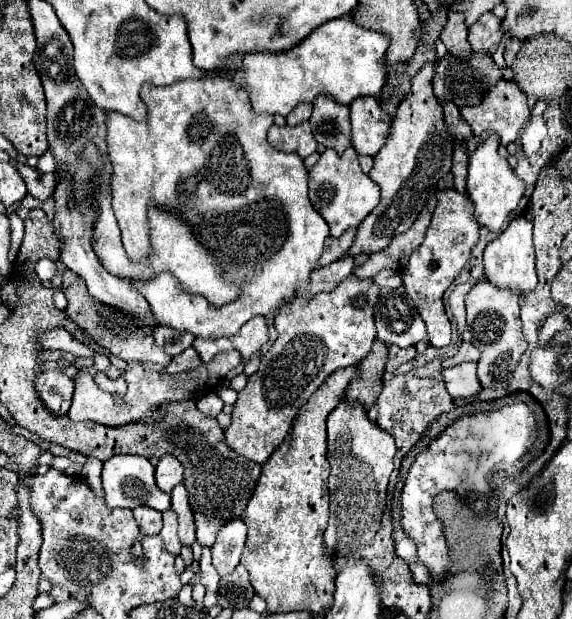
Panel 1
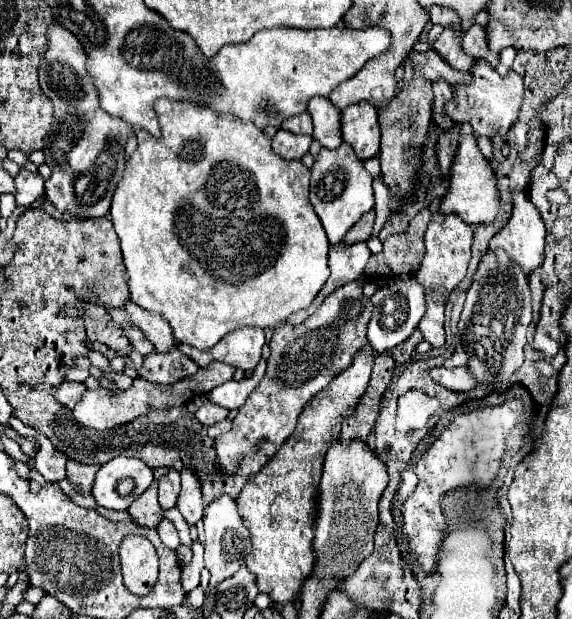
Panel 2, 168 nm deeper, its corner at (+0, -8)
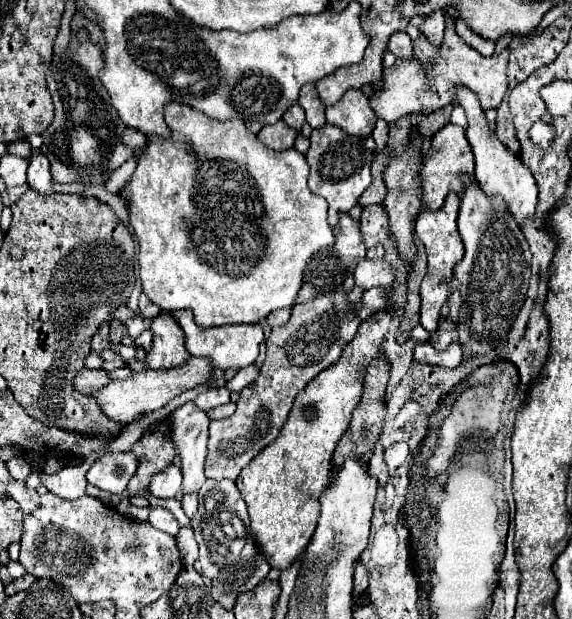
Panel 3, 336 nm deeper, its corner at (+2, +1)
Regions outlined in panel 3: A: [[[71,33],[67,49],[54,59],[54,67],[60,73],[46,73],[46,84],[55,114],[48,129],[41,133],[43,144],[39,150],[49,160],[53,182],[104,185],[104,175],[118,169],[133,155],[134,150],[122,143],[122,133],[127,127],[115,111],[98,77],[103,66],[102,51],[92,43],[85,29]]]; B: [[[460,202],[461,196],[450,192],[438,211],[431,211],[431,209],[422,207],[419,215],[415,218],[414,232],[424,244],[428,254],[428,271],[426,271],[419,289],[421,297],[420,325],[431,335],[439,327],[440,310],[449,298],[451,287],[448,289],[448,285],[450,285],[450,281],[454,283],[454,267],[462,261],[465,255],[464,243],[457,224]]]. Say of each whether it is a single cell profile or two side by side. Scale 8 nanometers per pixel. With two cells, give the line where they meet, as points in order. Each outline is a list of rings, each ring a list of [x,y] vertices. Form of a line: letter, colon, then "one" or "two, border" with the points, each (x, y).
A: one
B: one

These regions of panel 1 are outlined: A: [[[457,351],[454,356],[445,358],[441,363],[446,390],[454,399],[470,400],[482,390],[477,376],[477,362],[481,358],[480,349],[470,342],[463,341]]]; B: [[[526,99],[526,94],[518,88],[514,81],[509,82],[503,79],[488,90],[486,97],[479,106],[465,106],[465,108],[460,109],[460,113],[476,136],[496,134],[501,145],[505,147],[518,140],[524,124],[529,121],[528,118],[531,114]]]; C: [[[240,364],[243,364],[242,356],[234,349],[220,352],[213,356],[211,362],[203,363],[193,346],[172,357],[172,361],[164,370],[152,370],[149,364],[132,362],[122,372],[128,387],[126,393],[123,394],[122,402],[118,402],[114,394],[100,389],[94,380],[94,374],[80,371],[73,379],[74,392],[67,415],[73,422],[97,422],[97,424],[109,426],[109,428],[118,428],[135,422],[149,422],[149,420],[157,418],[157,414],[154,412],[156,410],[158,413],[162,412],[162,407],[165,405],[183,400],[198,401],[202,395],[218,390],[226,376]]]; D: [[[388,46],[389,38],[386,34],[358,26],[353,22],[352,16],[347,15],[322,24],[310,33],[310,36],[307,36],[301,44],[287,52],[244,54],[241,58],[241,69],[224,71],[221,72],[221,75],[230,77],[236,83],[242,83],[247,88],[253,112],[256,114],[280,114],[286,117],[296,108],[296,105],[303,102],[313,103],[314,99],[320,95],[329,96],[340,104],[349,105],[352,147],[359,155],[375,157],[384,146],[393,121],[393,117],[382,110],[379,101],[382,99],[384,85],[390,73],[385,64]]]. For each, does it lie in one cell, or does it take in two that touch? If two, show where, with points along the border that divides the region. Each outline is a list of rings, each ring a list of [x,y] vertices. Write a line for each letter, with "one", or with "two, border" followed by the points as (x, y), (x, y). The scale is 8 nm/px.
A: two, border (476, 363), (474, 361), (464, 361), (443, 369)
B: one
C: two, border (202, 363), (194, 369), (180, 373), (172, 374), (164, 370)
D: two, border (378, 100), (371, 95), (362, 95), (353, 99), (348, 104)

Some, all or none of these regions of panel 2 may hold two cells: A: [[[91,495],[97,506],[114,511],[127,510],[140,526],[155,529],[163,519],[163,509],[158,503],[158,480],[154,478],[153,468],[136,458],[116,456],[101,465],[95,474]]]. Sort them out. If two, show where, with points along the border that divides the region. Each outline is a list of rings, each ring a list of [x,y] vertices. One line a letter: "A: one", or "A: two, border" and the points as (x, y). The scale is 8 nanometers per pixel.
A: two, border (154, 479), (141, 494), (127, 509)

